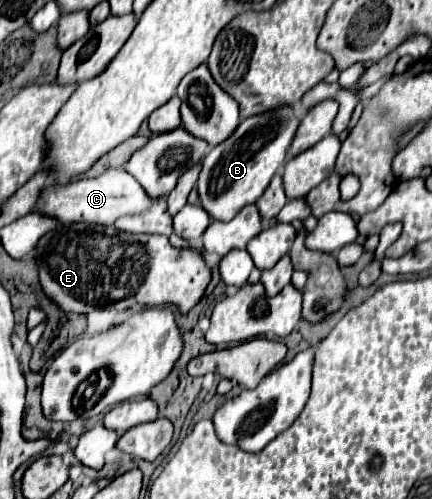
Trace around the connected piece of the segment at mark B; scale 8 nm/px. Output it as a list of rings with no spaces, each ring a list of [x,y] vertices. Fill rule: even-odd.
[[[281,107],[241,121],[239,129],[203,157],[197,193],[201,207],[217,221],[231,221],[245,205],[255,203],[267,189],[271,177],[283,165],[287,149],[299,127],[299,115],[293,107]]]

